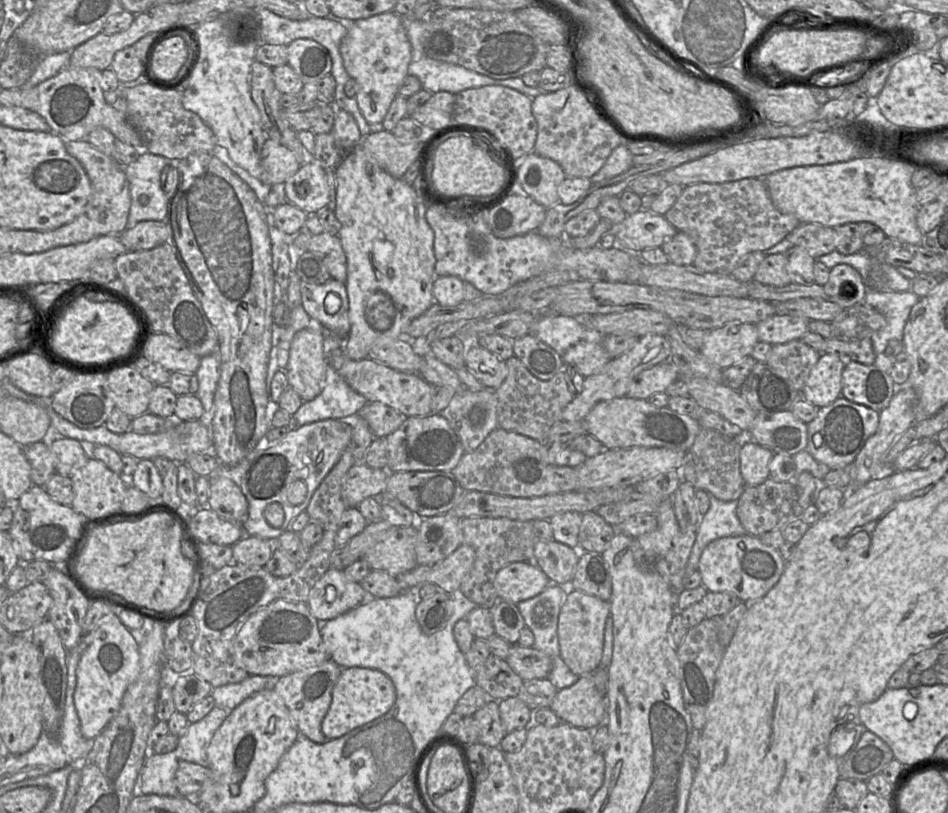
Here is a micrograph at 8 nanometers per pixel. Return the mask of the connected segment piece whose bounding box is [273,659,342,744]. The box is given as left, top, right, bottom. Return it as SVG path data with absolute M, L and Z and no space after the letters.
M329 659L317 666L282 676L273 686L273 690L289 710L298 731L317 744L322 744L327 740L321 731L321 723L330 707L332 691L341 670L342 668L336 662Z

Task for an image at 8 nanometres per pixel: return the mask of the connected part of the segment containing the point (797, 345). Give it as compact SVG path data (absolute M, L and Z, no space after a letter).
M792 340L772 345L765 363L775 374L787 379L801 393L811 369L820 356L820 352L804 342Z

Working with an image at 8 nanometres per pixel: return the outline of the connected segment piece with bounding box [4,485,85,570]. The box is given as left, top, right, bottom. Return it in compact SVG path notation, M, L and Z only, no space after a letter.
M32 485L17 502L6 502L4 506L13 507L14 516L8 533L20 561L43 560L59 570L60 563L78 535L80 523L85 516L75 512L71 506L55 502L41 486L37 485Z

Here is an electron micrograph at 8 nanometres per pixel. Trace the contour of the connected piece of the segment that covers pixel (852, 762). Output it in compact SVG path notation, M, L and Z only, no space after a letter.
M866 730L855 748L847 754L839 765L841 779L867 781L894 759L891 748L877 735Z

